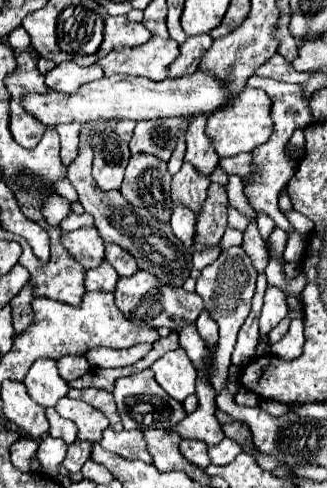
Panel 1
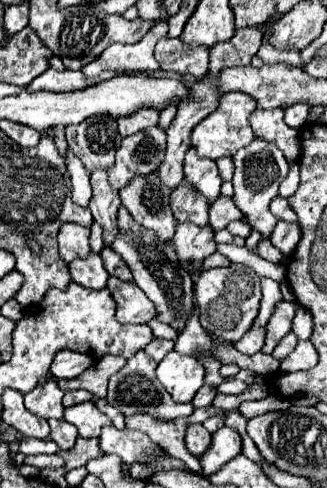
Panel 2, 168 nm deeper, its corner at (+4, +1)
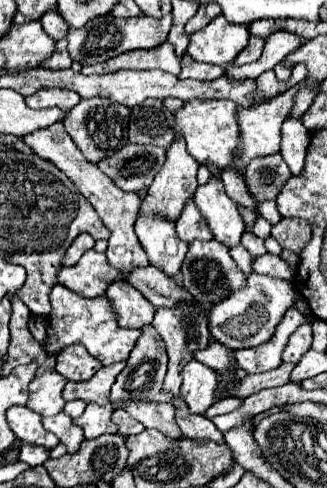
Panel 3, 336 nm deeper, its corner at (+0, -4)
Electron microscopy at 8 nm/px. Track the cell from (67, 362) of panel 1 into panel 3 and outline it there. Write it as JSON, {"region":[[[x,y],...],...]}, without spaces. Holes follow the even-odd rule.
{"region":[[[79,343],[63,347],[57,355],[57,373],[61,373],[67,381],[85,381],[95,375],[95,371],[101,367],[97,359],[93,359],[85,347]]]}

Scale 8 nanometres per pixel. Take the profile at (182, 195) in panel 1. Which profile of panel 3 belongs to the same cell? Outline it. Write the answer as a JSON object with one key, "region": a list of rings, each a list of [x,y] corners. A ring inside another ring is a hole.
{"region":[[[189,201],[177,221],[177,235],[181,237],[181,241],[191,243],[195,239],[203,239],[209,241],[213,239],[213,233],[209,231],[209,225],[205,223],[205,217],[199,213],[197,205],[193,201]]]}

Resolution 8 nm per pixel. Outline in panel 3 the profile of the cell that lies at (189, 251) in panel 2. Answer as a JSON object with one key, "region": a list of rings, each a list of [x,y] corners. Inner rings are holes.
{"region":[[[193,241],[189,245],[187,257],[183,261],[181,267],[181,275],[183,275],[183,287],[195,297],[197,303],[201,303],[203,307],[213,307],[213,303],[219,303],[221,299],[225,299],[225,295],[245,287],[245,273],[237,267],[237,263],[233,261],[233,257],[229,255],[229,247],[225,247],[219,241]]]}

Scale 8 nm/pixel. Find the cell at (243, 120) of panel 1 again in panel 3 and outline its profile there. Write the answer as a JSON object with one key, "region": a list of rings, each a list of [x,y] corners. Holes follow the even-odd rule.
{"region":[[[193,99],[173,113],[175,115],[175,135],[185,139],[189,155],[195,157],[201,165],[213,163],[215,167],[225,169],[233,163],[233,155],[239,147],[239,125],[237,125],[235,109],[237,105],[229,99],[217,99],[217,101]]]}

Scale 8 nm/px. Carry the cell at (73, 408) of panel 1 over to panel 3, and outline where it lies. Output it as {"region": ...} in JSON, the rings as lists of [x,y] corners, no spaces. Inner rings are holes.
{"region":[[[89,403],[83,415],[77,417],[73,423],[85,431],[85,439],[95,439],[97,435],[103,433],[115,433],[117,425],[111,421],[111,413],[113,413],[111,405],[101,407],[97,403]]]}

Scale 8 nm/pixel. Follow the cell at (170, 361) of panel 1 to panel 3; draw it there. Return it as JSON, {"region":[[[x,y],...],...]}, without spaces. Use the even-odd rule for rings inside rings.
{"region":[[[191,361],[183,367],[181,377],[181,395],[189,405],[189,411],[203,415],[213,403],[213,391],[217,387],[215,371],[209,371],[209,367],[205,367],[203,363]]]}

